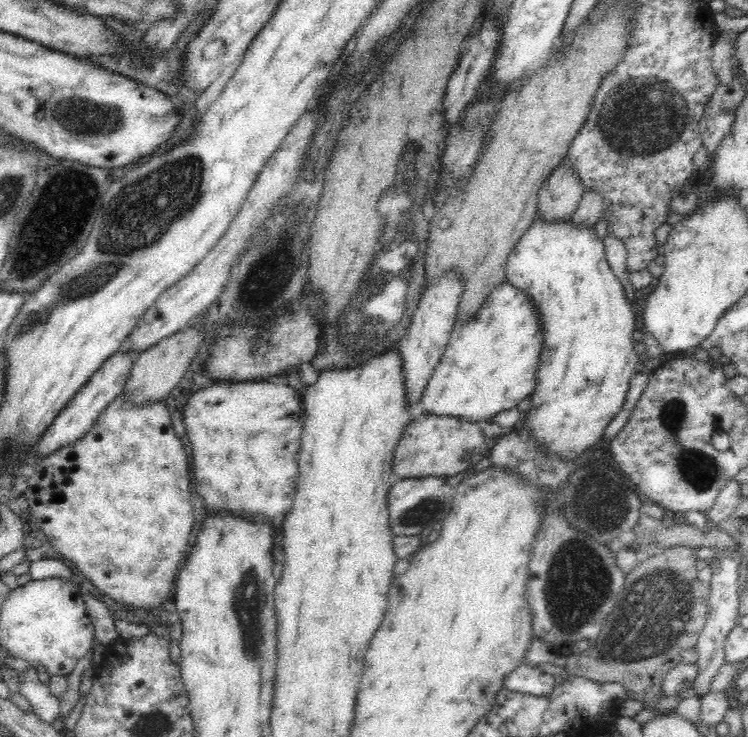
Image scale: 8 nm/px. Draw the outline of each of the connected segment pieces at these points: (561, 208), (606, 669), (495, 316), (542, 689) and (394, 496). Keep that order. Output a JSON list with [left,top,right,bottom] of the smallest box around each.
[[537,160,585,222],[565,545,709,714],[419,281,545,421],[503,664,556,697],[387,477,454,536]]

